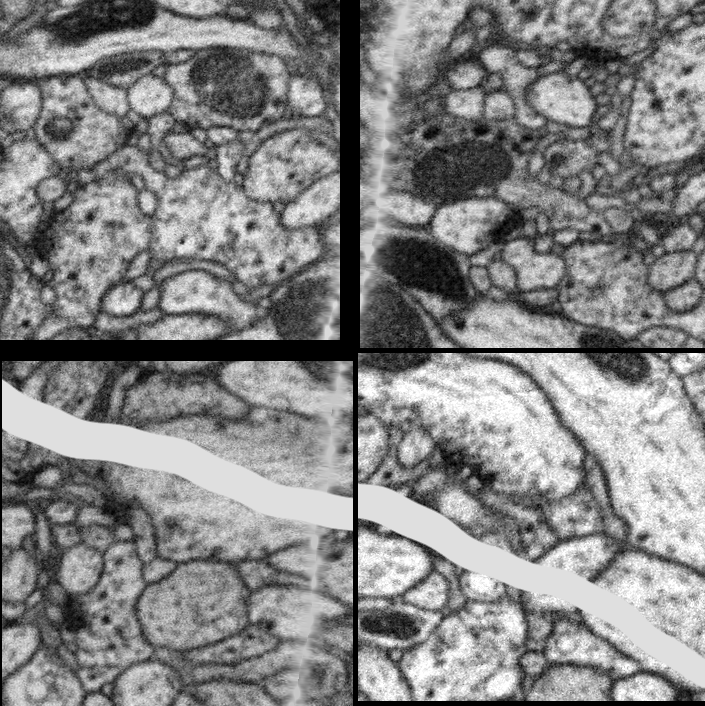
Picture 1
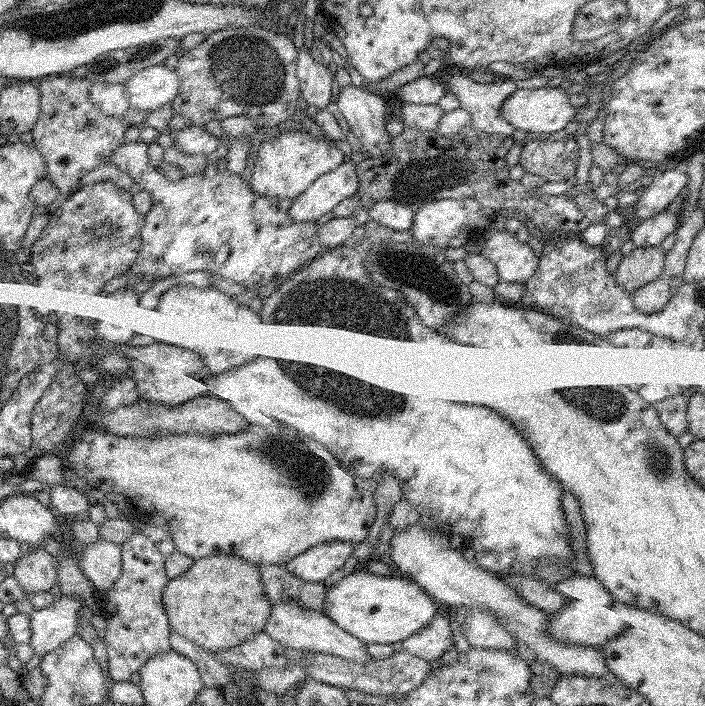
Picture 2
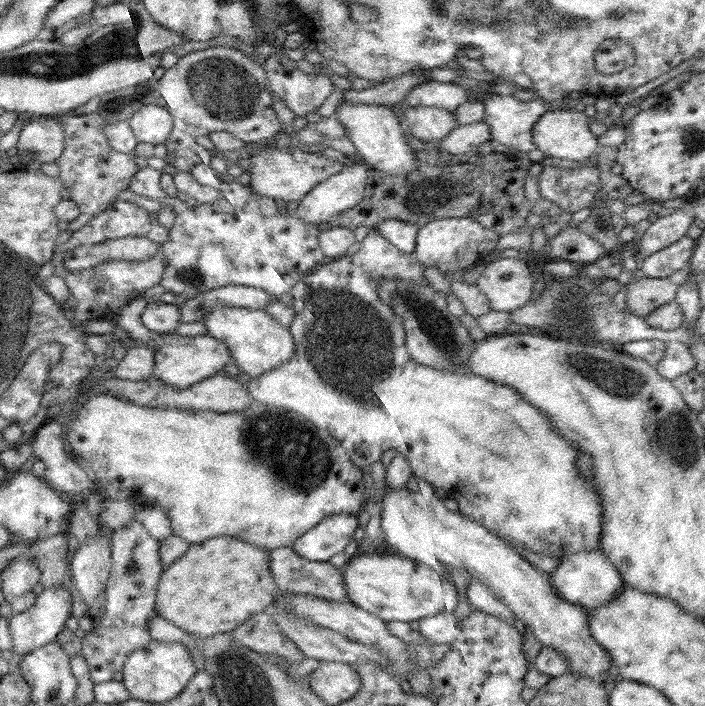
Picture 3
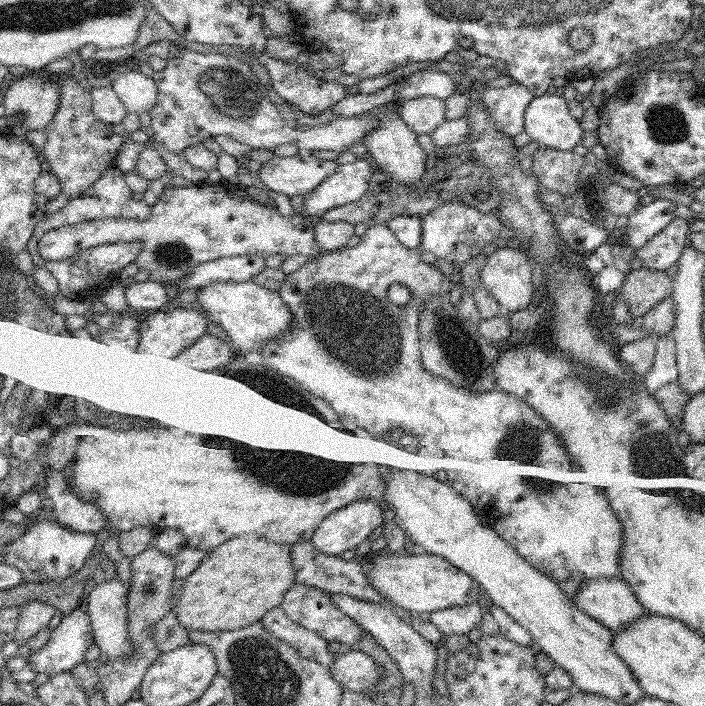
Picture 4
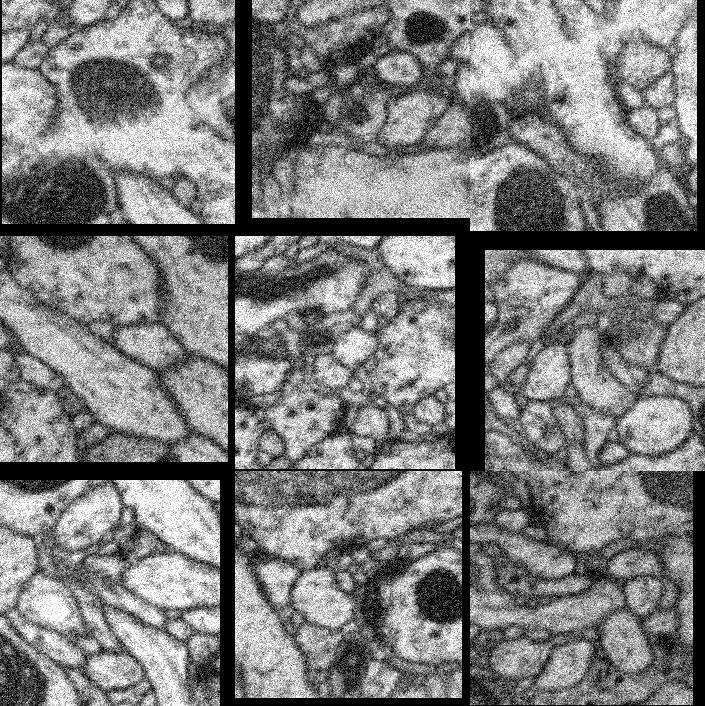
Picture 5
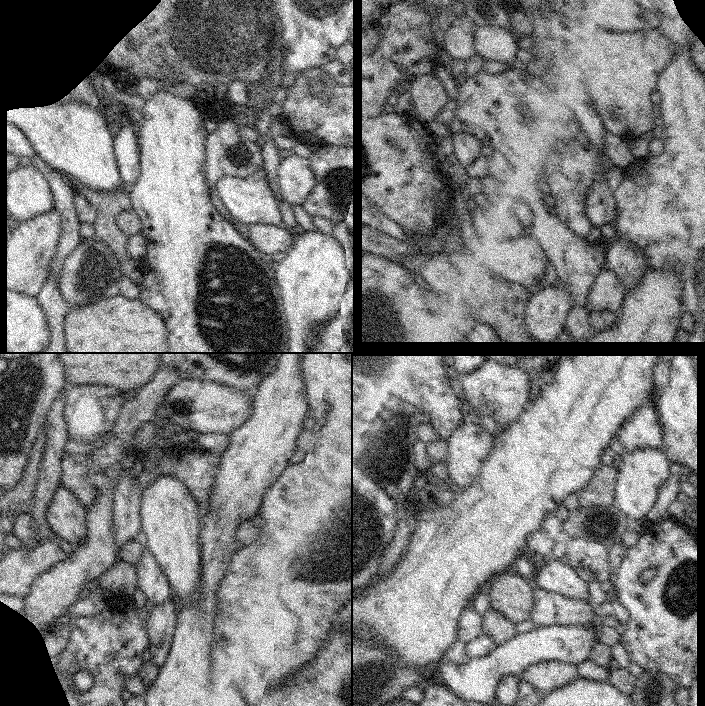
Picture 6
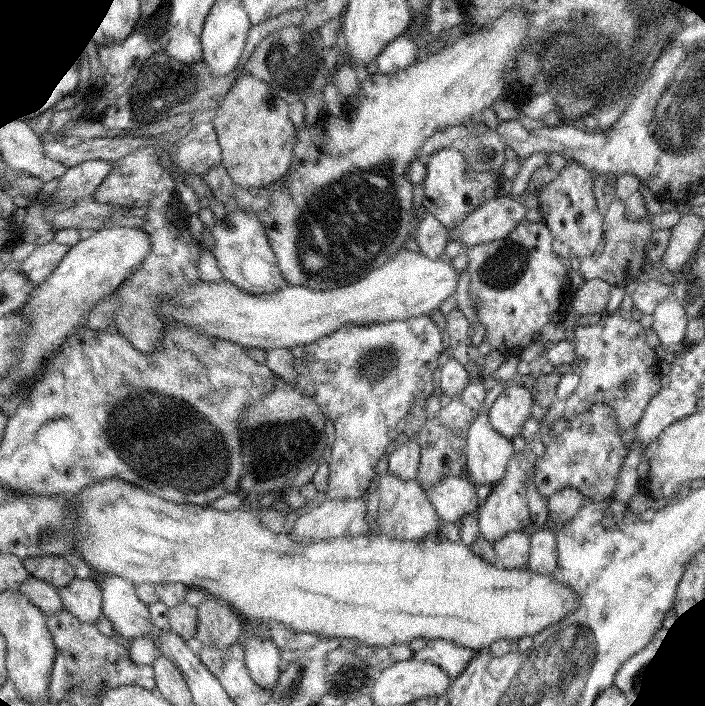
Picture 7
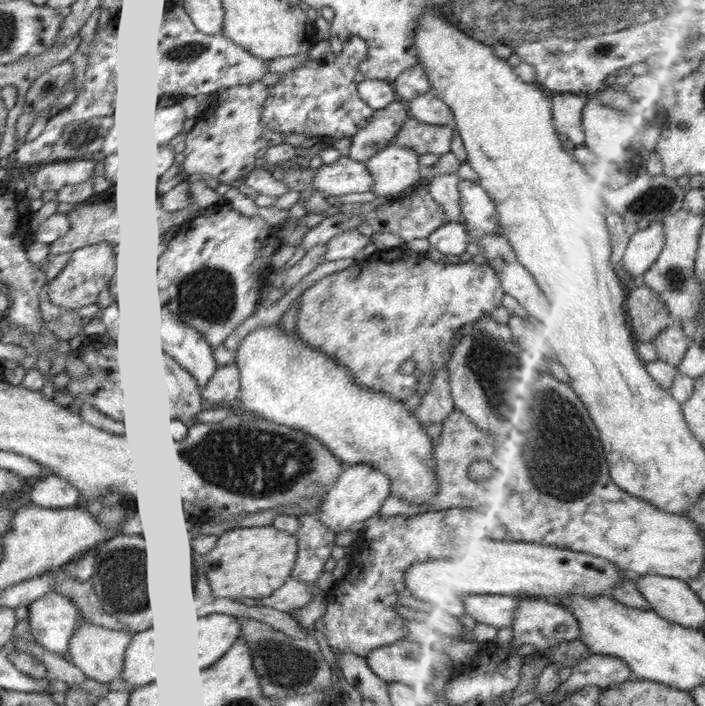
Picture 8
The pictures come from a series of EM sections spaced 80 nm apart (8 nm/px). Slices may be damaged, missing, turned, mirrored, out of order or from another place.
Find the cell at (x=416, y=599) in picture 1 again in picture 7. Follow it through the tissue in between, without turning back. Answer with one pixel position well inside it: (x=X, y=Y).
(x=46, y=257)

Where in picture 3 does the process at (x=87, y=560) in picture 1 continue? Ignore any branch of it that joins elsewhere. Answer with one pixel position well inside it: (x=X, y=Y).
(x=92, y=566)

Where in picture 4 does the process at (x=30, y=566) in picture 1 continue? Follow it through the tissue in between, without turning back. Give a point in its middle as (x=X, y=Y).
(x=34, y=618)

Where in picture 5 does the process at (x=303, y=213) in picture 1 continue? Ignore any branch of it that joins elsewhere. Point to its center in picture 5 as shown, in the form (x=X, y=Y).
(x=568, y=663)

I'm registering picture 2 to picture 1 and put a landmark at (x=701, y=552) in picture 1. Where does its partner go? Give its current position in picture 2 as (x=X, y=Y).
(x=682, y=600)

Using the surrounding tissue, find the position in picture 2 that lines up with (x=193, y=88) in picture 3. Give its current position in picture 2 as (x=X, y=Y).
(x=219, y=68)

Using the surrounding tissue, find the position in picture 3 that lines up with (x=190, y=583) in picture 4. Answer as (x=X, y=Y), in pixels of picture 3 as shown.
(x=175, y=572)

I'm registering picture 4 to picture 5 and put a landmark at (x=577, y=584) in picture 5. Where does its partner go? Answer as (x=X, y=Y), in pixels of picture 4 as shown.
(x=352, y=107)

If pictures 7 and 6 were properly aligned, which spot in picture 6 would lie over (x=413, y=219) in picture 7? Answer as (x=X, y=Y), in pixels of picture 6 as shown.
(x=253, y=245)

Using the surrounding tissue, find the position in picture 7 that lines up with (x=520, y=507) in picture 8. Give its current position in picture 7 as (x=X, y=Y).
(x=122, y=360)

